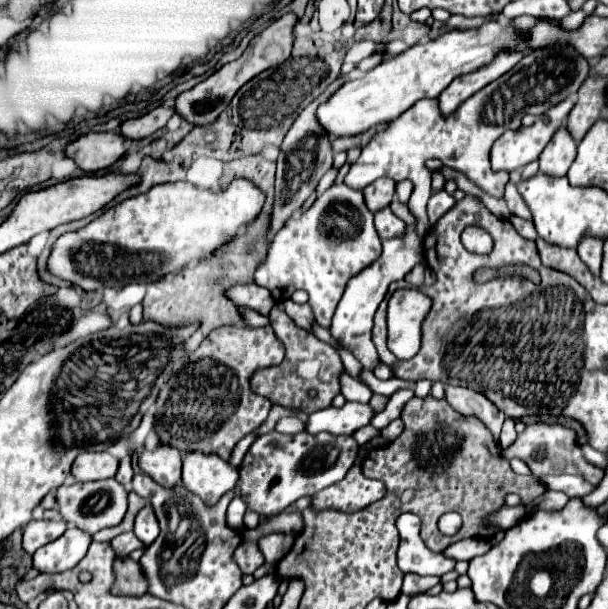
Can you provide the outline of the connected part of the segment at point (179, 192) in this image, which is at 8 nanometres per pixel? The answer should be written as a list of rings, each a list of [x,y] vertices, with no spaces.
[[[246,178],[232,180],[224,190],[200,190],[190,182],[174,182],[160,184],[158,188],[150,188],[146,194],[138,194],[112,206],[102,216],[92,220],[88,226],[68,232],[60,236],[52,248],[48,268],[52,274],[74,282],[82,290],[104,290],[104,288],[122,288],[132,282],[152,282],[166,274],[178,272],[188,266],[194,258],[208,256],[216,252],[220,246],[228,244],[236,238],[238,228],[256,220],[264,204],[264,192]]]

